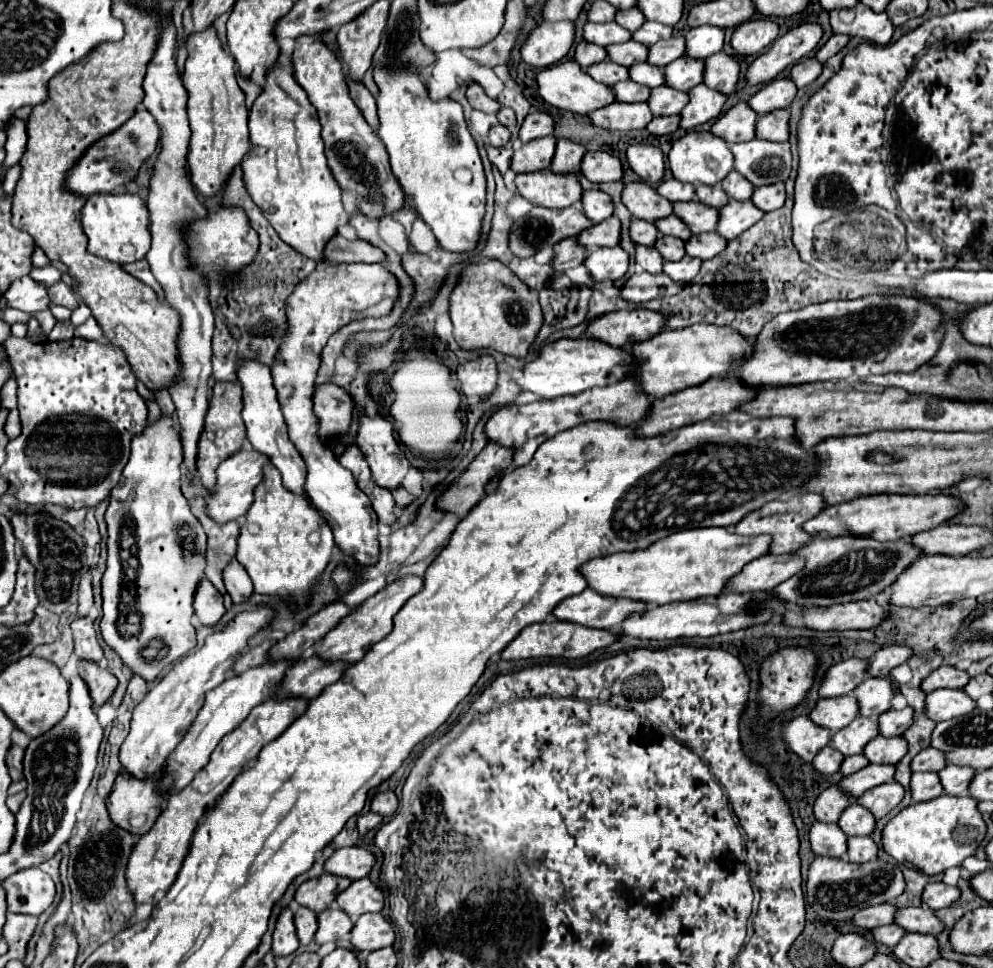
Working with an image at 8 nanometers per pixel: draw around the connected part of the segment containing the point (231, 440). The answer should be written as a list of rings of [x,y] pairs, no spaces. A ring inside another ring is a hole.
[[[218,381],[212,389],[210,397],[210,411],[206,415],[206,427],[200,435],[198,443],[198,475],[206,489],[212,489],[216,485],[216,469],[220,461],[224,461],[232,451],[238,451],[246,441],[246,427],[242,421],[242,387],[240,383],[224,383]]]

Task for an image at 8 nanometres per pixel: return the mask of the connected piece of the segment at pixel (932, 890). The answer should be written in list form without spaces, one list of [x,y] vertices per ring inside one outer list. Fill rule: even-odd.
[[[928,883],[922,893],[922,903],[934,911],[950,907],[958,899],[960,899],[960,889],[956,885],[946,885],[946,883]]]

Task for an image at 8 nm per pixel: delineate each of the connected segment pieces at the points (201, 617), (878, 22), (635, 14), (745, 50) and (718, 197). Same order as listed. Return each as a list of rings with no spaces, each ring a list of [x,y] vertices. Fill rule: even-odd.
[[[202,579],[198,585],[194,611],[196,611],[196,619],[204,627],[214,627],[216,623],[220,623],[220,619],[226,613],[222,595],[216,591],[216,587],[208,579]]]
[[[858,3],[852,11],[854,11],[852,23],[844,23],[840,19],[838,9],[830,11],[830,25],[832,25],[834,33],[858,35],[858,37],[864,37],[866,41],[872,41],[872,43],[878,43],[878,45],[890,43],[892,33],[894,33],[894,25],[888,21],[886,13],[874,13],[872,9],[868,9],[862,3]]]
[[[626,9],[616,13],[616,23],[620,23],[630,33],[634,33],[636,29],[640,29],[640,25],[646,23],[646,17],[644,13],[640,13],[640,9]]]
[[[750,19],[738,25],[732,35],[732,47],[742,55],[756,55],[778,37],[778,25],[772,19]]]
[[[696,185],[696,197],[702,203],[708,203],[712,207],[724,207],[728,203],[728,195],[720,185]]]

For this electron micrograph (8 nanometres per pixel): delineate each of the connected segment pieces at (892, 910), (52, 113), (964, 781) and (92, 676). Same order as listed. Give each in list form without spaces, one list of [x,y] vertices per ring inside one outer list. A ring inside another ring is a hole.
[[[884,903],[884,905],[874,905],[874,907],[868,907],[868,909],[862,909],[860,913],[856,913],[856,917],[852,919],[858,927],[864,927],[864,929],[874,929],[874,927],[880,927],[880,925],[890,925],[894,923],[894,915],[896,915],[898,907],[890,905],[890,903]]]
[[[116,1],[112,3],[112,15],[126,27],[124,39],[118,43],[100,43],[84,61],[68,65],[52,77],[52,81],[48,81],[46,101],[36,105],[28,117],[28,145],[20,161],[22,177],[16,185],[12,203],[12,225],[30,233],[50,261],[62,261],[68,267],[68,275],[78,281],[74,295],[90,307],[106,339],[124,349],[138,381],[150,391],[160,391],[168,389],[180,375],[180,315],[172,305],[162,303],[148,285],[128,275],[118,263],[88,253],[86,235],[80,225],[84,199],[70,195],[62,187],[66,171],[88,145],[112,133],[132,117],[132,107],[114,105],[110,99],[144,95],[142,81],[146,67],[158,49],[162,33],[160,11],[138,9],[132,3]]]
[[[946,765],[942,771],[938,771],[938,775],[940,775],[940,783],[948,795],[966,795],[976,771],[972,767]]]
[[[78,661],[78,673],[86,681],[90,697],[92,697],[92,709],[98,711],[114,693],[118,681],[116,677],[102,665],[92,665],[92,661]]]

